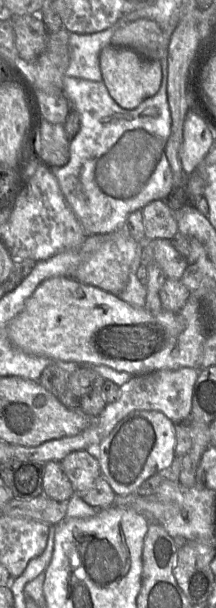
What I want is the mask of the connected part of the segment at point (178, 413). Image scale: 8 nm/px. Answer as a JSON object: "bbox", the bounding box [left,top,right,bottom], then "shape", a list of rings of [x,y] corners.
{"bbox":[96,367,198,439],"shape":[[[183,367],[132,376],[128,382],[120,386],[118,398],[112,403],[107,403],[103,411],[96,417],[100,439],[107,437],[120,420],[136,410],[159,411],[173,422],[189,419],[193,387],[198,375],[198,369]]]}

